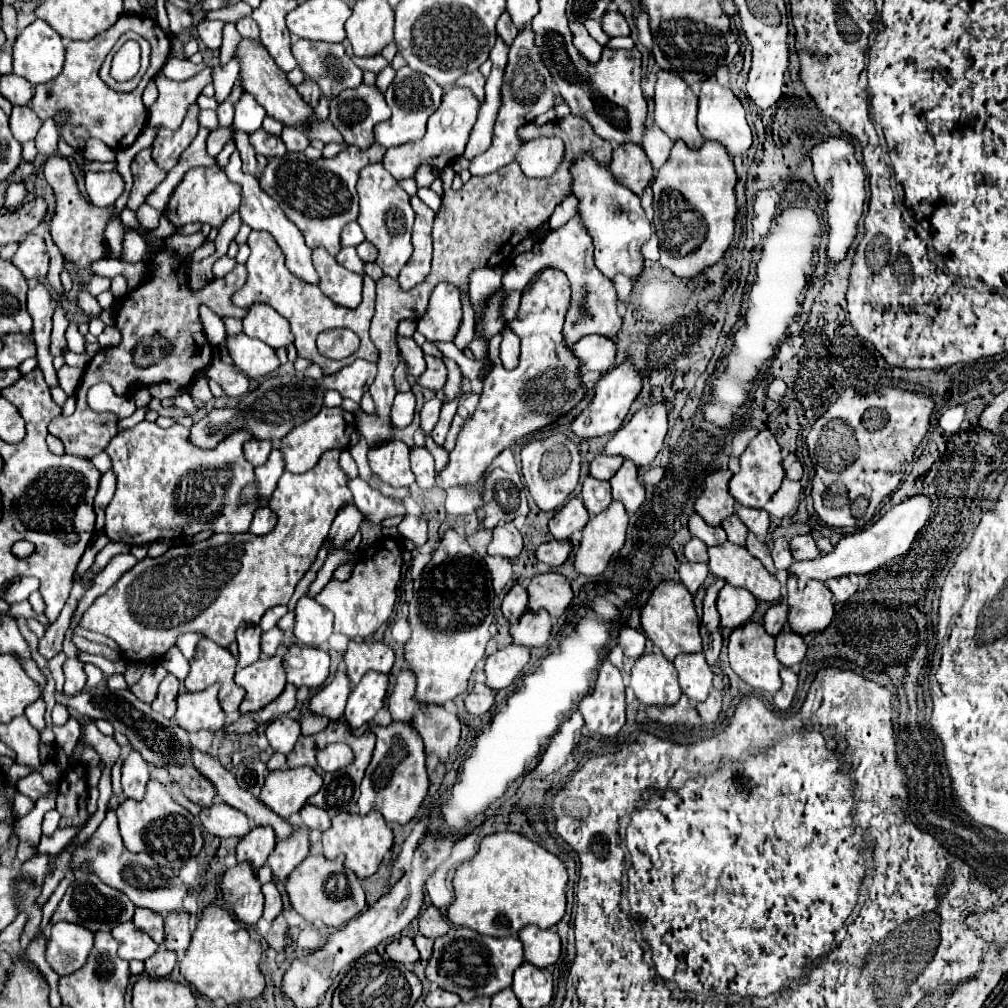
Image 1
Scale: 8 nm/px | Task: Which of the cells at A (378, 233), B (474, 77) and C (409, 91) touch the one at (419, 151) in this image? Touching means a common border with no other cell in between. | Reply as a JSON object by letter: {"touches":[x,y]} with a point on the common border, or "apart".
{"A":{"touches":[389,172]},"B":{"touches":[471,90]},"C":{"touches":[425,126]}}

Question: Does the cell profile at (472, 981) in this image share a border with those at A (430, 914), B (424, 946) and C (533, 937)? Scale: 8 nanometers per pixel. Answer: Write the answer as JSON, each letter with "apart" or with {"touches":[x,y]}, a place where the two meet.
{"A":{"touches":[444,934]},"B":{"touches":[432,951]},"C":{"touches":[522,947]}}

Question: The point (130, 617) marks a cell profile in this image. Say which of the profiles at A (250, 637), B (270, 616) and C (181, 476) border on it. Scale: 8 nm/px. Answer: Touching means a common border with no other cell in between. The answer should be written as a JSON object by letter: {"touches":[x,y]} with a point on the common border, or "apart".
{"A":{"touches":[241,625]},"B":{"touches":[268,609]},"C":{"touches":[230,532]}}

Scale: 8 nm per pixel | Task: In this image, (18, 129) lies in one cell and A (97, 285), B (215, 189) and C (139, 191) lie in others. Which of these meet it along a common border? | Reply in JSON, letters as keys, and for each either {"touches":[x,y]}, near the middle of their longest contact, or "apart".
{"A":"apart","B":"apart","C":"apart"}

